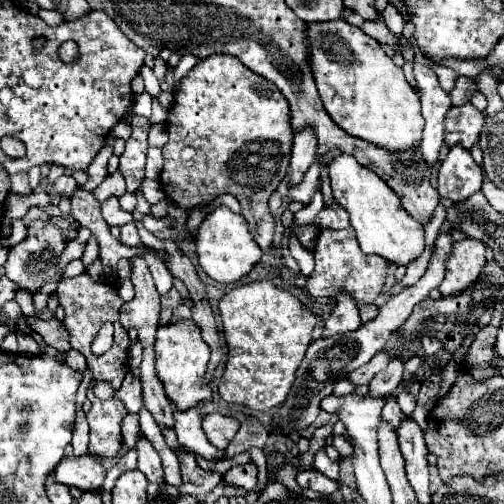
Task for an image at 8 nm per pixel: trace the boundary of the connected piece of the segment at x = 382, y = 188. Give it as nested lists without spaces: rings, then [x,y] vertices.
[[[339,155],[329,165],[329,179],[333,197],[349,213],[351,227],[357,233],[361,251],[367,255],[381,255],[393,265],[409,265],[425,249],[425,231],[403,207],[399,197],[389,191],[389,185],[381,181],[373,171],[361,167],[353,155]]]

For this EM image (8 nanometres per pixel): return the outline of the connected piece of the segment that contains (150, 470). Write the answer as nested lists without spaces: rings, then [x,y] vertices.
[[[147,439],[139,441],[139,445],[137,445],[137,455],[139,455],[139,465],[137,465],[137,467],[147,475],[149,483],[155,483],[155,485],[159,485],[159,487],[163,489],[165,483],[163,483],[161,457],[159,457],[159,453],[153,449],[153,445],[151,445]]]

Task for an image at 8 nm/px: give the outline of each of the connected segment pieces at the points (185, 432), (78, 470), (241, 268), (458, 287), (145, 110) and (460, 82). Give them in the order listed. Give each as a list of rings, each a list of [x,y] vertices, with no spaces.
[[[173,407],[173,415],[175,415],[175,433],[183,447],[193,449],[207,461],[225,459],[225,453],[219,451],[217,447],[213,447],[201,429],[201,409],[189,409],[189,411],[181,413]]]
[[[83,455],[83,457],[63,457],[53,473],[57,483],[65,483],[81,491],[99,491],[103,487],[107,471],[99,457]]]
[[[217,207],[205,221],[201,223],[197,235],[195,235],[195,245],[197,245],[197,255],[203,271],[219,281],[219,283],[237,283],[249,271],[261,261],[261,247],[255,243],[249,225],[245,223],[243,215],[235,215],[227,207]]]
[[[477,239],[455,241],[453,251],[445,263],[445,279],[439,285],[441,295],[461,293],[475,283],[485,267],[485,245]]]
[[[147,92],[139,95],[135,104],[132,106],[133,113],[143,117],[151,117],[152,114],[152,98]]]
[[[459,77],[455,83],[455,89],[451,91],[451,100],[454,106],[463,105],[470,101],[471,95],[477,91],[475,81],[467,79],[467,77]]]

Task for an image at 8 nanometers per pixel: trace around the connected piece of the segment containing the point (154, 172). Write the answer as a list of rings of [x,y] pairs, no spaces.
[[[149,147],[147,152],[146,166],[145,166],[145,177],[147,179],[158,179],[161,173],[161,149],[157,147]]]

